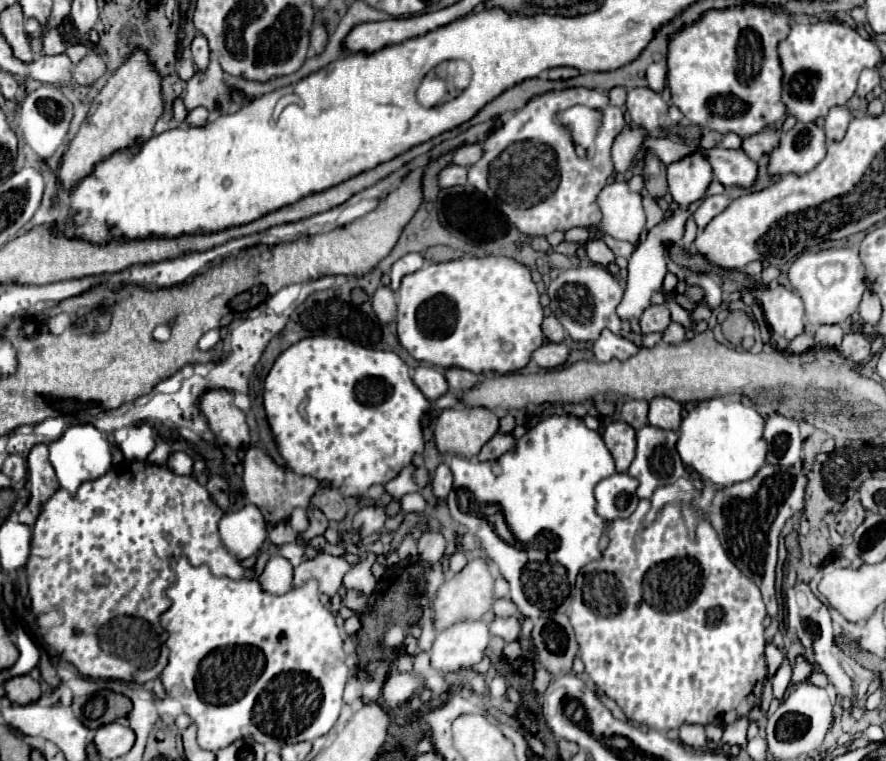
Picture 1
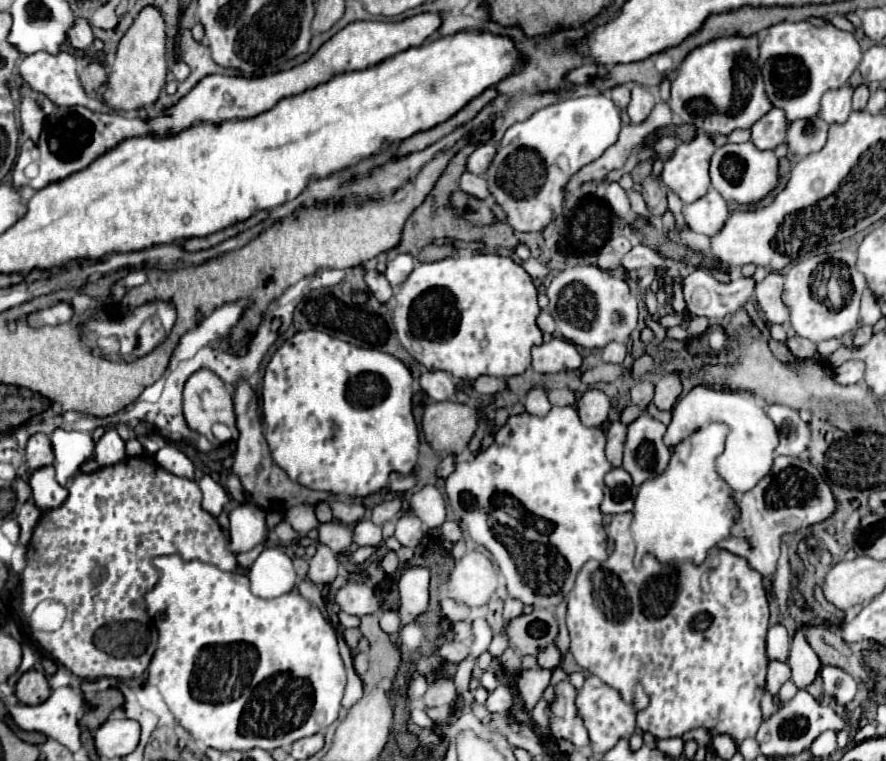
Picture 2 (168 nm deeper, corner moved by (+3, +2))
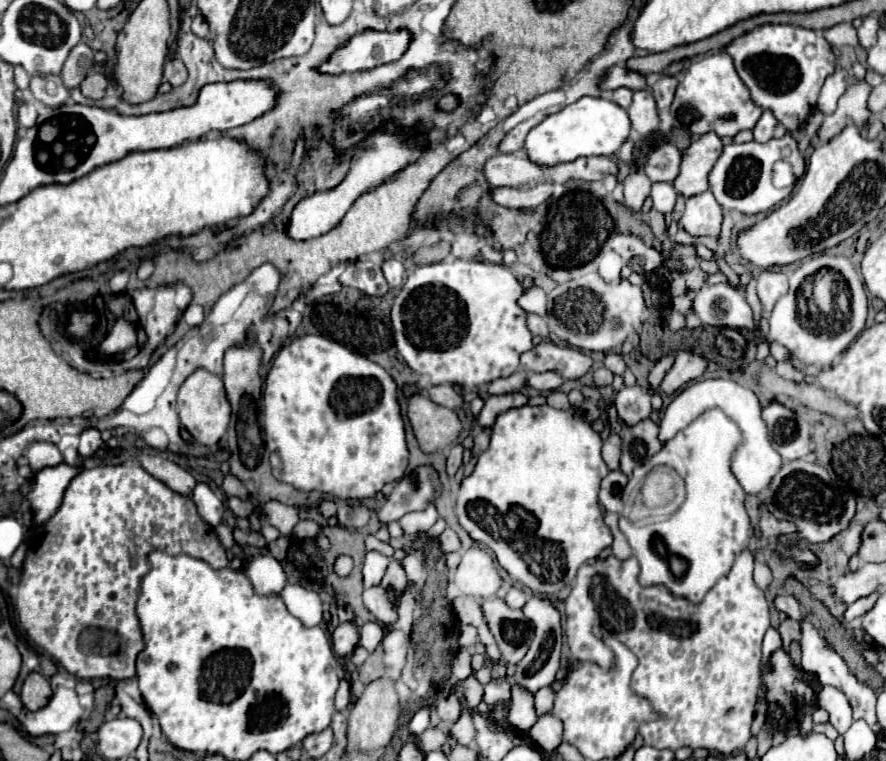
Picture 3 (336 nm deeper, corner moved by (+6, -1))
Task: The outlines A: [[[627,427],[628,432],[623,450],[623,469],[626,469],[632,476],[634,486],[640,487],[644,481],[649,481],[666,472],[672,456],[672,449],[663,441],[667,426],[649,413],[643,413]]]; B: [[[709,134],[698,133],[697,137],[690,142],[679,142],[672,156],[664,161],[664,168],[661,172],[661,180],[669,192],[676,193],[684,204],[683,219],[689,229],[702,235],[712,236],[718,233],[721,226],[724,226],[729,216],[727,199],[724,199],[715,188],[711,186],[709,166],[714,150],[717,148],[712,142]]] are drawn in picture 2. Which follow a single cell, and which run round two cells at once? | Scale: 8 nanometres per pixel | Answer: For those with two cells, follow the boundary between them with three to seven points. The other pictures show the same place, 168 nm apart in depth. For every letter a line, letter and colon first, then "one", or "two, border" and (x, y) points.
A: one
B: two, border (711, 187), (692, 202), (685, 204)

